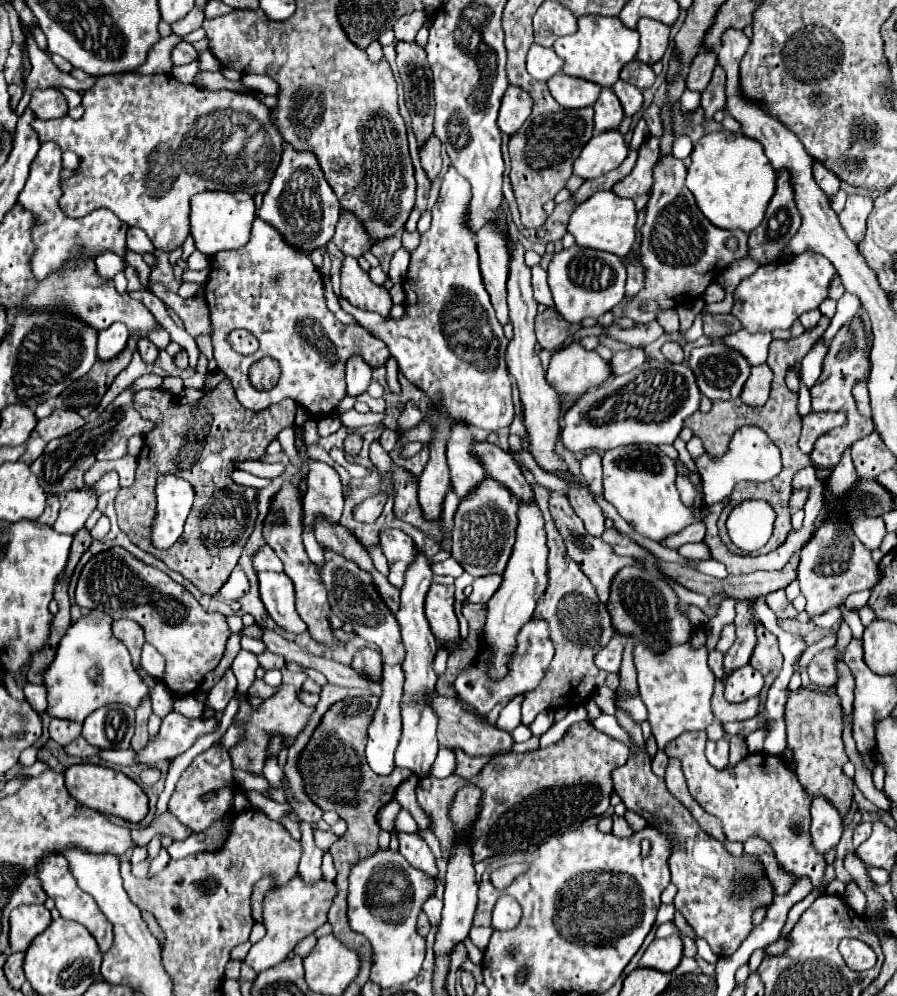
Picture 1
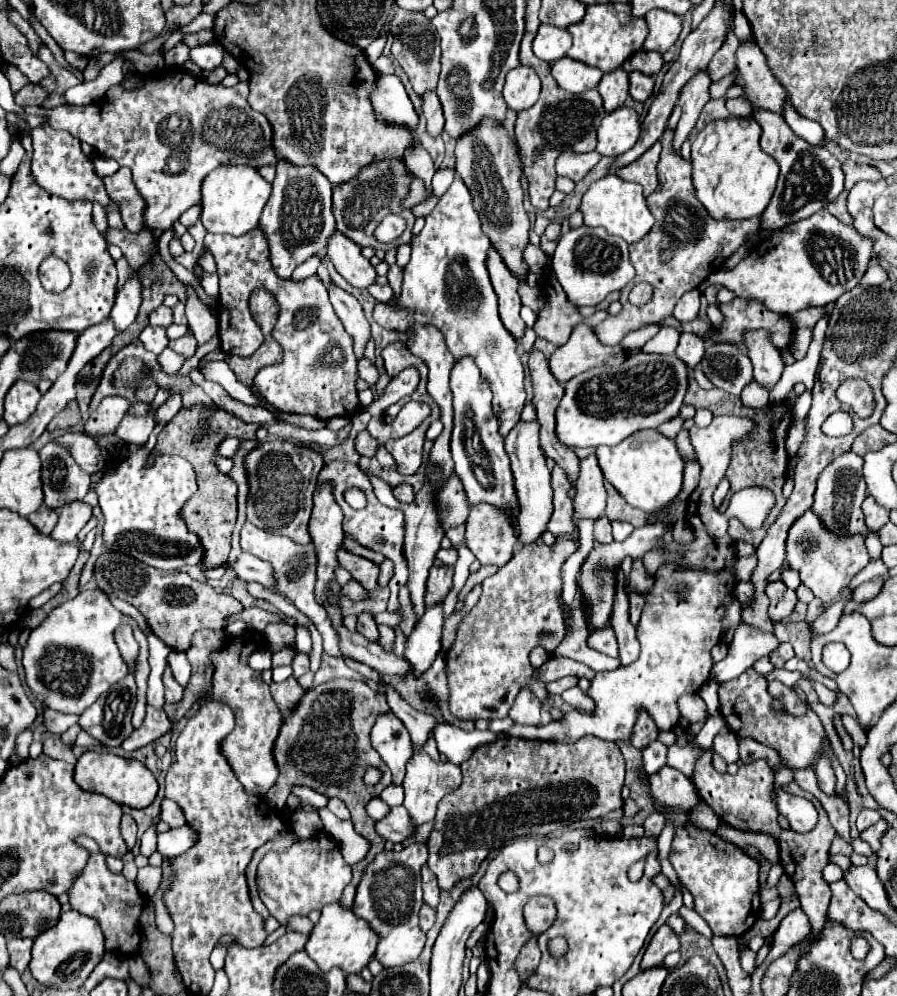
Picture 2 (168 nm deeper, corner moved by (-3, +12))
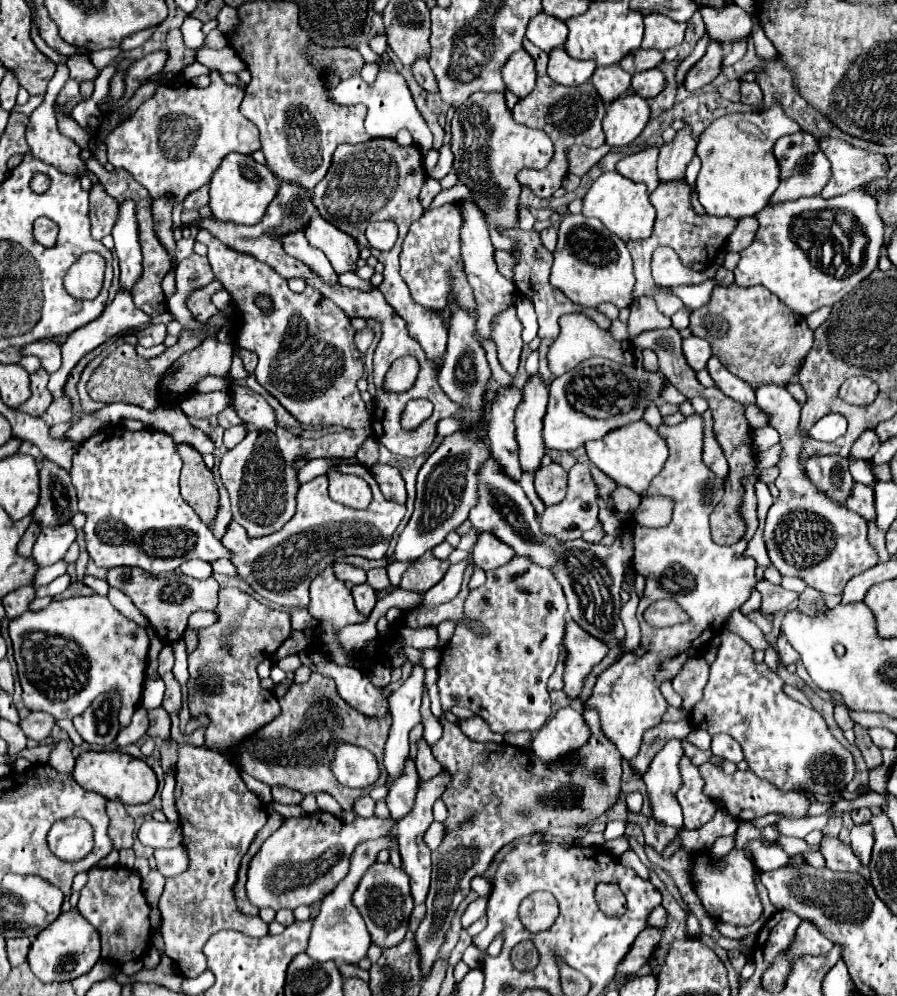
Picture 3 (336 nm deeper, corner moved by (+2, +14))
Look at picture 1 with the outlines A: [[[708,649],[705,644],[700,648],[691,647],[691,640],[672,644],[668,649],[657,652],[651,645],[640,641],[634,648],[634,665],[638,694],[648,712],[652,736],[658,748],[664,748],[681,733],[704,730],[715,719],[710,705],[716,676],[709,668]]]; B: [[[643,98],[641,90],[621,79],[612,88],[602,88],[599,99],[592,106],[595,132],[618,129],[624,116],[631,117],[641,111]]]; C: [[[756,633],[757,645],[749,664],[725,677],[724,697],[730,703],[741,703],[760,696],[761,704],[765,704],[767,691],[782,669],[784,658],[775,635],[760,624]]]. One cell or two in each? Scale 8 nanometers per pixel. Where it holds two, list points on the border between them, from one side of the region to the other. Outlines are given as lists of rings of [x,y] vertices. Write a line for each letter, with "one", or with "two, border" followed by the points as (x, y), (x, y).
A: one
B: two, border (612, 88), (620, 102), (624, 115)
C: two, border (749, 664), (756, 668), (763, 677), (764, 684), (760, 695)

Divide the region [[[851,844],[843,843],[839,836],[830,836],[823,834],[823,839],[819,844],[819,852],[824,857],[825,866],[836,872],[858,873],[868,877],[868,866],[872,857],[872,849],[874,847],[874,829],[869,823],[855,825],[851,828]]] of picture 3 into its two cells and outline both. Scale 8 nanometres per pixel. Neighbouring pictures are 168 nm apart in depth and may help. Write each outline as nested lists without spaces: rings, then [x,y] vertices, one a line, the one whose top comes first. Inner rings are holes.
[[[869,823],[855,825],[851,828],[851,848],[855,856],[860,859],[860,864],[869,866],[874,847],[874,829]]]
[[[823,834],[819,844],[819,852],[824,857],[825,866],[836,872],[858,873],[868,877],[868,866],[860,864],[860,859],[855,856],[849,843],[843,843],[839,836]]]

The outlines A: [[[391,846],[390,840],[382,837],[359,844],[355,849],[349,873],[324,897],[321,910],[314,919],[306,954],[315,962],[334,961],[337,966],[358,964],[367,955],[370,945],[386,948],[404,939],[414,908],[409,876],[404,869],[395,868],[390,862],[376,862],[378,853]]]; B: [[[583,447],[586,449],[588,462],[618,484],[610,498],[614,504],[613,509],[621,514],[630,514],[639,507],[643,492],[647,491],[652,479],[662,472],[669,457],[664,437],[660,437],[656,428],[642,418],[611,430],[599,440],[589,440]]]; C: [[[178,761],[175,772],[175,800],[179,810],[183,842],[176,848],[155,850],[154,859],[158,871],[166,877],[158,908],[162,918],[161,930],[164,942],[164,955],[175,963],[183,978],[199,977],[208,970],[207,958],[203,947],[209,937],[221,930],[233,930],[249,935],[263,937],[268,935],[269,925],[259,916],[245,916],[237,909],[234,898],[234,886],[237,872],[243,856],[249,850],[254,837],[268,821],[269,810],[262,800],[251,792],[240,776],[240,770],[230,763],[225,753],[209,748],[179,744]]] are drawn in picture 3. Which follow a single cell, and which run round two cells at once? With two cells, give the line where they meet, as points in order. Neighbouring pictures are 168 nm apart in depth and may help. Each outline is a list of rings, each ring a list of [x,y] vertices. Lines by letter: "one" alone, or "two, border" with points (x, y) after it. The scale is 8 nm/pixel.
A: two, border (376, 862), (364, 872), (351, 896), (352, 903), (362, 917), (372, 943)
B: two, border (618, 484), (628, 486), (641, 496)
C: two, border (182, 843), (187, 853), (188, 866), (184, 871), (166, 878)

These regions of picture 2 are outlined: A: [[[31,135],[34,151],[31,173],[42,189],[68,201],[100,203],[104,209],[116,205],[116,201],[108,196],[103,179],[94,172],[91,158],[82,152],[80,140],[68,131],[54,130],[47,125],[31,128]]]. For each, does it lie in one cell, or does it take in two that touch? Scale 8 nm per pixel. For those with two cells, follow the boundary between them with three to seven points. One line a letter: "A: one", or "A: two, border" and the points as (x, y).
A: one

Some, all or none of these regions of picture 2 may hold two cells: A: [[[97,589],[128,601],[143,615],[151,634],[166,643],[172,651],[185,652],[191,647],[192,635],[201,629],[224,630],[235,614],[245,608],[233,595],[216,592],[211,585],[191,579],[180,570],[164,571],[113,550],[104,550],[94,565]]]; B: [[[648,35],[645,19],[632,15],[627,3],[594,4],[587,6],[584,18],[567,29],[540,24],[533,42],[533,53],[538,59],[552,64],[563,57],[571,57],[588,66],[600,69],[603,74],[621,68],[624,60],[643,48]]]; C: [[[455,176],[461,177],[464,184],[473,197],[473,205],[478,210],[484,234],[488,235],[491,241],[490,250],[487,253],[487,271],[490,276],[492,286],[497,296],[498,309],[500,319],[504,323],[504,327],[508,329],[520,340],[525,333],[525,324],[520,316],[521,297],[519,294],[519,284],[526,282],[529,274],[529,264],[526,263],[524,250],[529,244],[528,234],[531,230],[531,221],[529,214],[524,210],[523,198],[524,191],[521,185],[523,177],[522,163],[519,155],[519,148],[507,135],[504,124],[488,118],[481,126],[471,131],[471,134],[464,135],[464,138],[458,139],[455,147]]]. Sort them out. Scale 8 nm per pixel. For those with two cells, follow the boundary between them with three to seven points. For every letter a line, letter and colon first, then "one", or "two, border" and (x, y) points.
A: one
B: two, border (567, 29), (572, 39), (572, 44), (566, 52), (567, 55)
C: two, border (491, 246), (501, 256), (503, 263), (518, 284)

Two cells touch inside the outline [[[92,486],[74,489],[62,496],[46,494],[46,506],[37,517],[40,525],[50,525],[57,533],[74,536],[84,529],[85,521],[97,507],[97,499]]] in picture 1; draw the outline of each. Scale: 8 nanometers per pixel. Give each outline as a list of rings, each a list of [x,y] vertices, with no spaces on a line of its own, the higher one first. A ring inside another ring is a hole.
[[[92,486],[74,489],[60,496],[60,510],[53,527],[57,533],[74,536],[84,529],[85,521],[97,507],[97,499]]]
[[[46,494],[46,506],[37,517],[36,522],[40,523],[40,525],[50,525],[53,526],[55,521],[57,520],[57,516],[60,510],[60,496],[57,495],[48,495]]]

